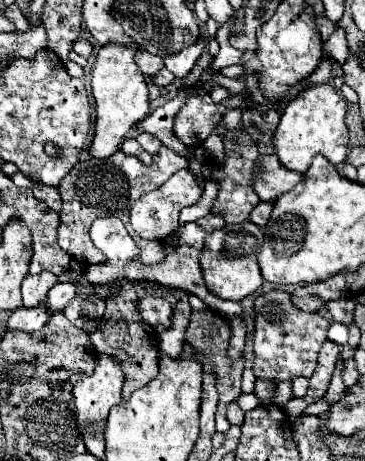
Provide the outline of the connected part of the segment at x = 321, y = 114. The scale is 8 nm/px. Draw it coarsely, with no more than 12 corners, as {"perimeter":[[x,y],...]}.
{"perimeter":[[329,83],[291,99],[273,135],[293,171],[347,157],[347,101]]}

